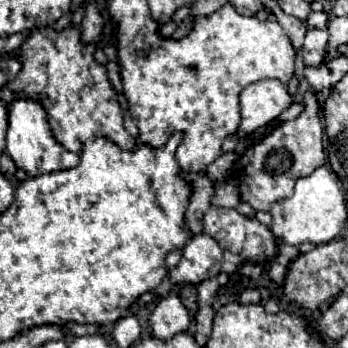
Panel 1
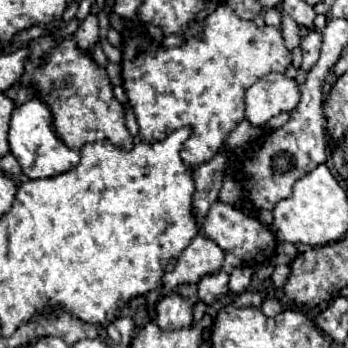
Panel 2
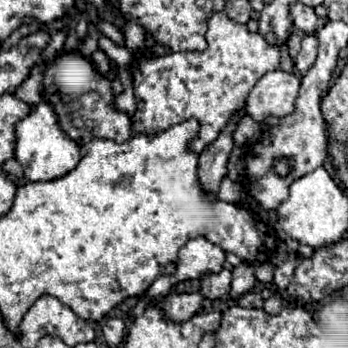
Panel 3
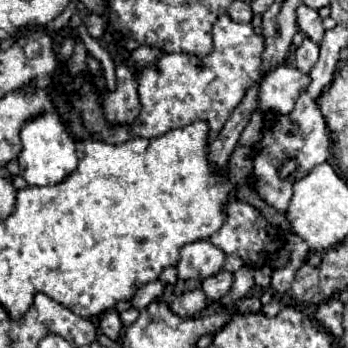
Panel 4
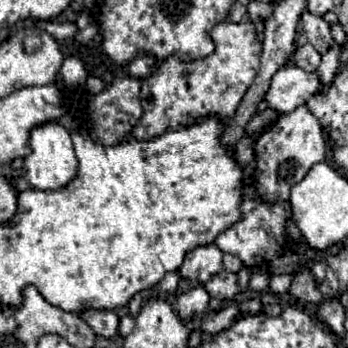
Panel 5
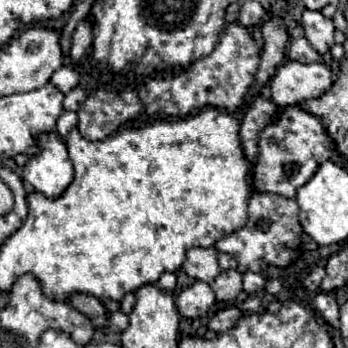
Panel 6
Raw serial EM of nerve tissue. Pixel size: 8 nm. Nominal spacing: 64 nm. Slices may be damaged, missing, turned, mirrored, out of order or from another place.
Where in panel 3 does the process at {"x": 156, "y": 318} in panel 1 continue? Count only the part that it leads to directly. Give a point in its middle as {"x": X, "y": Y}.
{"x": 179, "y": 307}

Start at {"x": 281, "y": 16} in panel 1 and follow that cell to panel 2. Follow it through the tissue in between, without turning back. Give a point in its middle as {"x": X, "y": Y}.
{"x": 292, "y": 32}

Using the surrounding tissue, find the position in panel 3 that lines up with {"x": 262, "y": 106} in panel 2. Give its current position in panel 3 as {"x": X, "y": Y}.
{"x": 260, "y": 106}

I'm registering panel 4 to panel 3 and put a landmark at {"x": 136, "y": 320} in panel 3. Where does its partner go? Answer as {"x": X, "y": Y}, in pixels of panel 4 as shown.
{"x": 138, "y": 320}

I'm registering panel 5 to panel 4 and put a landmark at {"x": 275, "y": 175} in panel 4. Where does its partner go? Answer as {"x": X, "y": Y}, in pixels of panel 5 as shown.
{"x": 274, "y": 175}

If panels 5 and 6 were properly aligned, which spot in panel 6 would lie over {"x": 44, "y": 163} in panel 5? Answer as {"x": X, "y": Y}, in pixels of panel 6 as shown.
{"x": 42, "y": 160}

